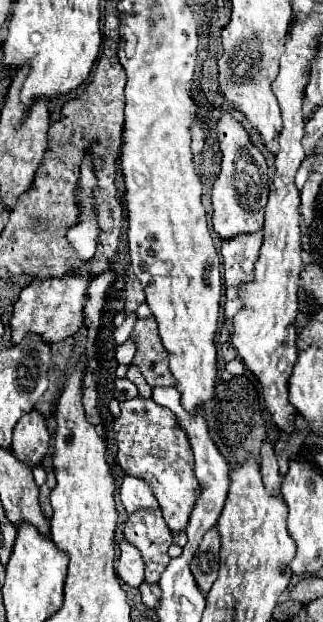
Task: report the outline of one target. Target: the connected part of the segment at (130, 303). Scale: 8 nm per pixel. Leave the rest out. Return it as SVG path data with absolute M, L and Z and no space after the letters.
M128 280L123 287L125 290L125 310L127 312L135 312L137 306L145 302L143 286L139 284L139 280Z

